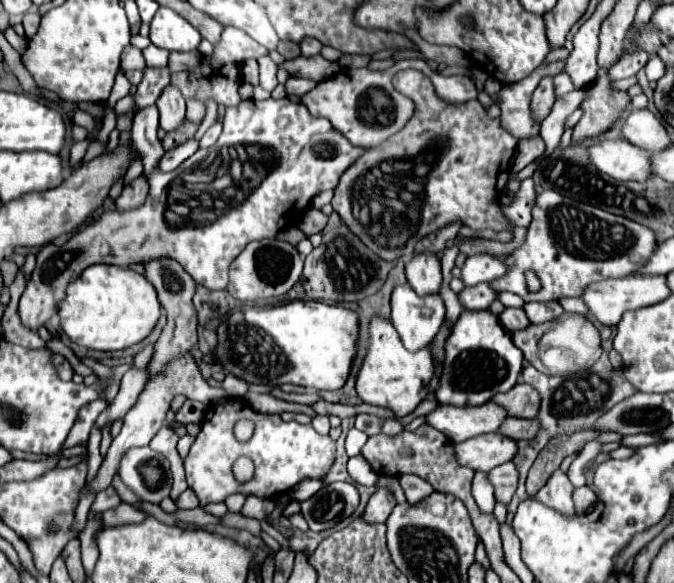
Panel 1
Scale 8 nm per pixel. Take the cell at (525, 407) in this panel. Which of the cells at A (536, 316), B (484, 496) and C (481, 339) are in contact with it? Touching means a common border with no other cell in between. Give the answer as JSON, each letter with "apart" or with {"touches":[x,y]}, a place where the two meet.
{"A":"apart","B":"apart","C":{"touches":[505,391]}}

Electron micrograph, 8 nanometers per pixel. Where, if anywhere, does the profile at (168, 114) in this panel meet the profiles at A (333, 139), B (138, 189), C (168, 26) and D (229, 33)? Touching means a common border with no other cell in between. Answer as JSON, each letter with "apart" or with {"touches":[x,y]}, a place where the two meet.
{"A":{"touches":[158,115]},"B":"apart","C":"apart","D":{"touches":[178,89]}}

